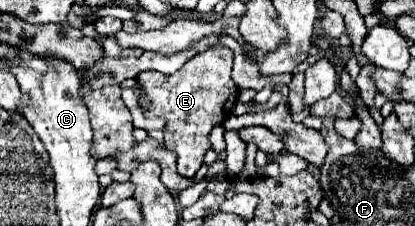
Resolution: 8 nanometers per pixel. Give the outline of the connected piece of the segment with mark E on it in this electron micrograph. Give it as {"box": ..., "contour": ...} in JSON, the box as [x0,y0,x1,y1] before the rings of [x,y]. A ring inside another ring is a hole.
{"box":[137,46,237,178],"contour":[[[213,46],[193,60],[183,64],[183,68],[171,76],[161,72],[141,72],[137,82],[145,88],[151,102],[149,114],[165,120],[165,148],[177,154],[177,172],[185,178],[193,178],[203,164],[205,152],[211,148],[209,132],[215,124],[223,124],[233,112],[237,102],[237,86],[231,80],[233,50],[225,46]]]}

